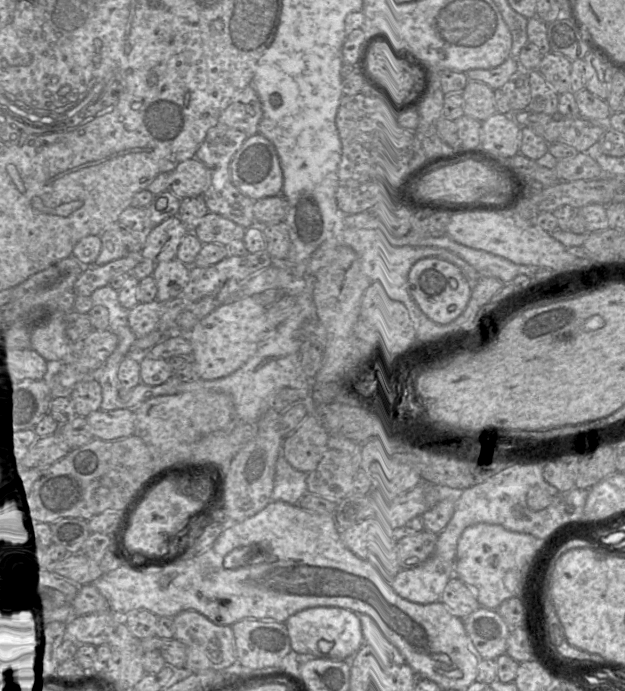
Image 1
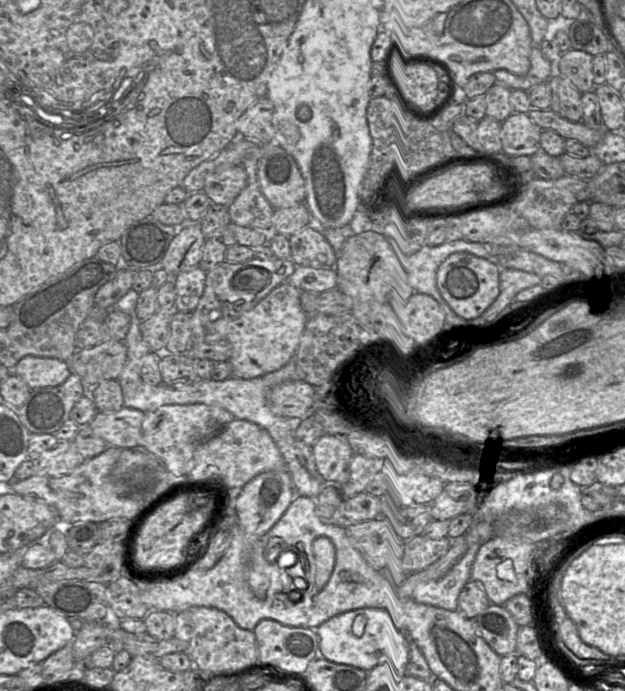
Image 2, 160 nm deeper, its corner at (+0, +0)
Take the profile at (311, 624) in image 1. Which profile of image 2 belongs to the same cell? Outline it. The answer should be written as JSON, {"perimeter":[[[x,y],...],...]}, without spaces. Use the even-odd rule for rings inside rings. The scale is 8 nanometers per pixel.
{"perimeter":[[[360,608],[338,614],[315,629],[320,656],[336,664],[370,671],[379,664],[389,664],[398,675],[405,675],[409,661],[409,640],[400,632],[383,609]]]}

